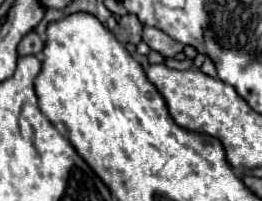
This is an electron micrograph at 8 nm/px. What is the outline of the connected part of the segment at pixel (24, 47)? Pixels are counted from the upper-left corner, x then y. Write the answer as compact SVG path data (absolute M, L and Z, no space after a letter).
M29 32L27 36L23 36L23 40L19 42L19 56L39 56L43 50L43 40L35 34L35 32Z

